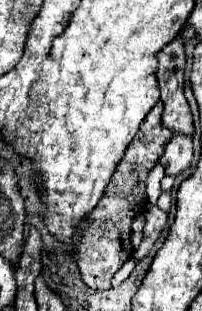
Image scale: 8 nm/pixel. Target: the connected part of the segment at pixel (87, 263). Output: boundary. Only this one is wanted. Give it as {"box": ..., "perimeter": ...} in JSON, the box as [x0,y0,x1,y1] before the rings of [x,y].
{"box":[77,101,171,291],"perimeter":[[[159,101],[143,119],[139,135],[127,147],[127,153],[123,161],[117,165],[117,171],[111,183],[107,185],[103,199],[99,201],[95,211],[91,211],[83,227],[83,237],[79,239],[79,247],[77,247],[77,265],[79,265],[81,279],[87,283],[87,287],[95,291],[109,289],[113,275],[131,257],[131,251],[133,251],[131,223],[139,215],[139,209],[145,207],[147,203],[147,195],[145,195],[147,173],[159,163],[165,151],[165,145],[171,139],[171,131],[163,129],[163,125],[159,123],[161,113],[163,113],[163,103]]]}

